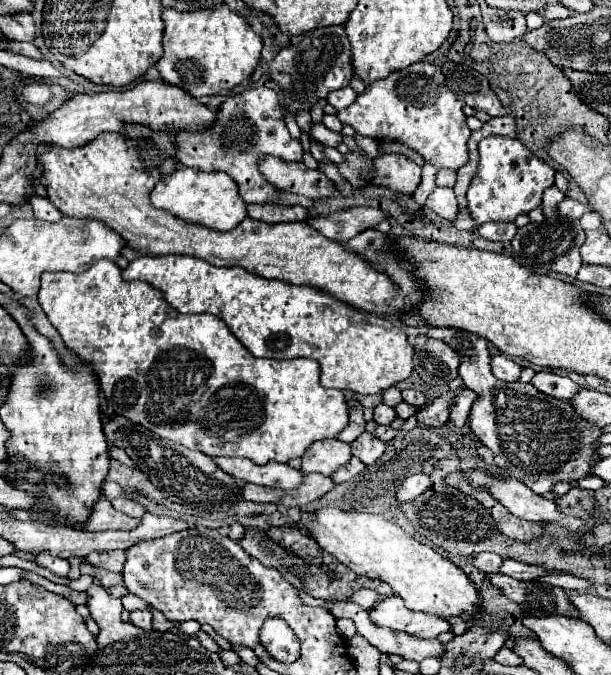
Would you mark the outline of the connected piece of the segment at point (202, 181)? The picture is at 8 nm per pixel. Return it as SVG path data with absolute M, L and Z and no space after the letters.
M178 168L176 174L160 180L150 192L150 204L158 210L166 210L180 220L188 220L192 224L206 226L210 230L232 230L246 218L246 204L236 194L236 182L228 174L206 174L196 168Z

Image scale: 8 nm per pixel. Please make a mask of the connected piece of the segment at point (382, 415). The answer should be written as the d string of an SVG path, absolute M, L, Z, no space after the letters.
M378 404L378 406L374 408L374 420L376 420L378 424L390 424L394 418L396 418L394 408L390 408L390 406L386 406L386 404Z

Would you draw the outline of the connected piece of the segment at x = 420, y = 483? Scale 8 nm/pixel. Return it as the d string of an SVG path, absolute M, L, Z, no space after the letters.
M414 474L414 476L408 476L408 478L402 482L402 486L398 488L396 498L398 498L398 502L414 500L414 498L418 498L428 486L430 486L430 476L428 476L428 474Z

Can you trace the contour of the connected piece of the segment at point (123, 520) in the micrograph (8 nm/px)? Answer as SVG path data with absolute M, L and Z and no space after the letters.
M102 498L92 506L88 520L84 524L72 524L72 528L78 528L78 530L116 530L116 528L134 528L136 522L138 522L136 518L130 518L130 516L114 510L112 504Z

